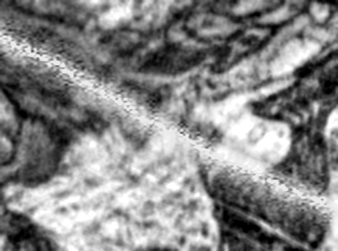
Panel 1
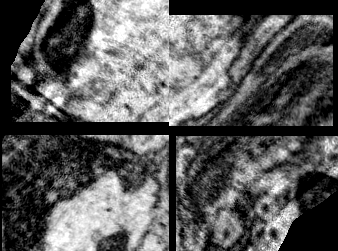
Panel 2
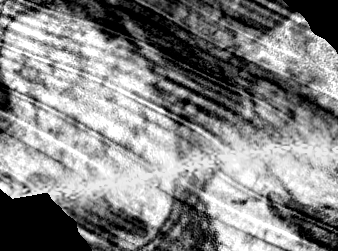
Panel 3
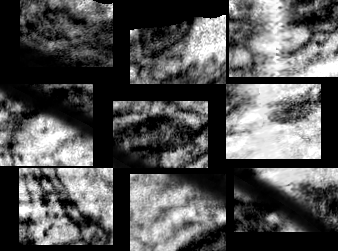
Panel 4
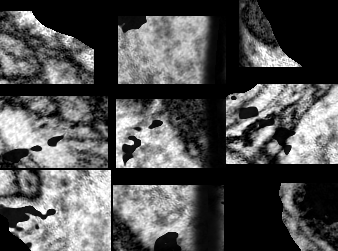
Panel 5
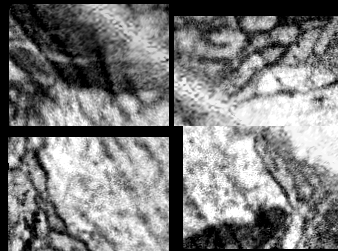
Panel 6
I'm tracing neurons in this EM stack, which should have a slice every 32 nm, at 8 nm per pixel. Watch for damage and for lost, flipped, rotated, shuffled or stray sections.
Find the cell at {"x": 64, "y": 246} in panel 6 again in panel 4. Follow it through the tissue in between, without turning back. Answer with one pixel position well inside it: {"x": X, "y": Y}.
{"x": 92, "y": 234}

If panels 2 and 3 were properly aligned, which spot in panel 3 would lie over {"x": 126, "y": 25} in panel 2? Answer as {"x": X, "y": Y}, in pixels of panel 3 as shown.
{"x": 65, "y": 144}

